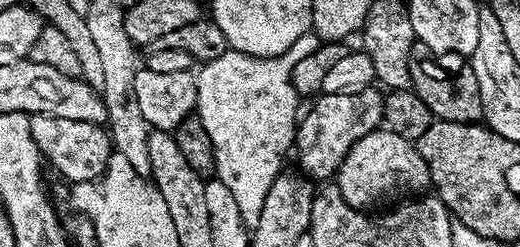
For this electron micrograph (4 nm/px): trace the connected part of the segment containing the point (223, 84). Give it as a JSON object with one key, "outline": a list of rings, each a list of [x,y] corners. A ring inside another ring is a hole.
{"outline":[[[310,33],[299,37],[299,41],[295,41],[282,55],[277,55],[273,59],[251,57],[230,49],[204,64],[200,68],[201,71],[196,72],[195,115],[203,121],[203,125],[207,127],[207,134],[215,140],[216,178],[221,179],[223,185],[227,185],[227,189],[231,189],[235,202],[239,204],[239,213],[243,213],[245,226],[250,229],[259,225],[259,216],[263,214],[263,203],[267,201],[267,193],[277,176],[282,174],[281,162],[284,161],[288,151],[290,154],[297,138],[299,96],[297,90],[293,88],[291,73],[303,57],[311,57],[311,53],[315,53],[318,45],[318,38]]]}

